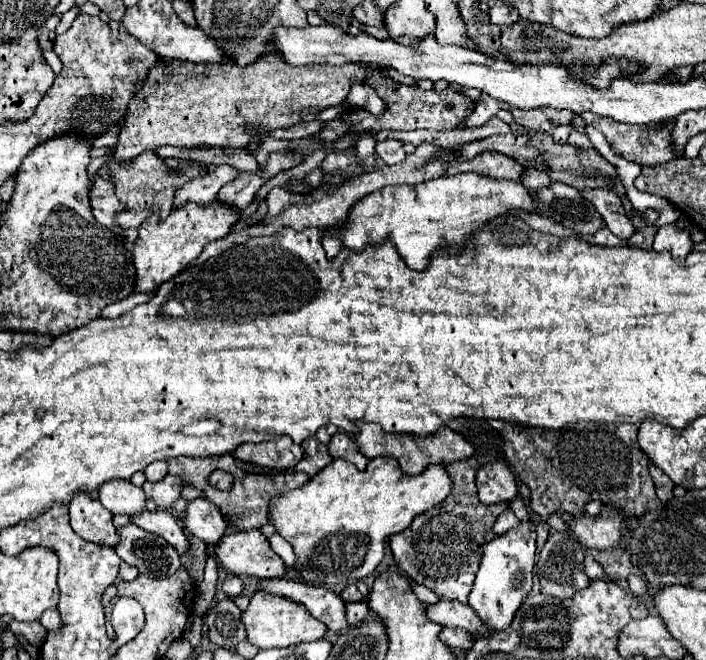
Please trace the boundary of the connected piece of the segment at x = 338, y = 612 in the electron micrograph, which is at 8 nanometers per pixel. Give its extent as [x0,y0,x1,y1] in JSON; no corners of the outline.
[259,578,347,632]

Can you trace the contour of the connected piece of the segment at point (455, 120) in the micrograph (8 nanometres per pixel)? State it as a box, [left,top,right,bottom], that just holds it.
[321,72,475,140]

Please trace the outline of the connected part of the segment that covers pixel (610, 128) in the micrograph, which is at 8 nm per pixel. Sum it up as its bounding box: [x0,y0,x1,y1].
[581,112,673,166]

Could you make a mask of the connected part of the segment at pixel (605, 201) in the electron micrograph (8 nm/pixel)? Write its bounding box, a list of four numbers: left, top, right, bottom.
[581,190,635,240]

